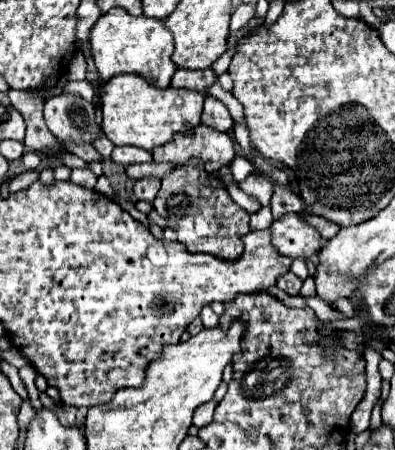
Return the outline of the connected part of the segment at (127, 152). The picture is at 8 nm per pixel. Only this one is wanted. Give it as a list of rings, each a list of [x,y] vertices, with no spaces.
[[[120,146],[120,148],[114,148],[112,152],[112,160],[116,164],[140,164],[140,162],[152,162],[152,154],[148,150],[142,150],[142,148],[136,148],[136,146]]]

